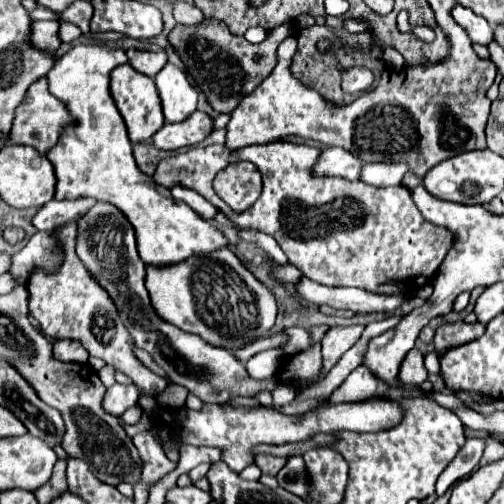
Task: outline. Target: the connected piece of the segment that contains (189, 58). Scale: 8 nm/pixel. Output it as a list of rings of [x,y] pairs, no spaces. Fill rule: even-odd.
[[[204,20],[200,26],[178,24],[170,32],[170,42],[186,64],[186,70],[194,78],[196,86],[206,94],[212,108],[216,112],[232,112],[240,104],[240,100],[248,96],[256,86],[260,86],[260,82],[272,72],[272,68],[276,66],[278,44],[292,34],[292,24],[280,24],[268,34],[264,42],[250,44],[246,38],[230,34],[224,22]],[[254,56],[262,56],[262,60],[254,62]]]

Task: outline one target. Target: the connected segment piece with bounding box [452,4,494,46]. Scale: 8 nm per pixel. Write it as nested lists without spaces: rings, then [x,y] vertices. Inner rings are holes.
[[[458,4],[458,6],[454,6],[452,16],[468,32],[468,36],[472,38],[474,44],[488,46],[494,40],[494,28],[484,18],[480,18],[478,14],[474,14],[472,10],[468,10],[468,8],[464,8],[464,6]]]

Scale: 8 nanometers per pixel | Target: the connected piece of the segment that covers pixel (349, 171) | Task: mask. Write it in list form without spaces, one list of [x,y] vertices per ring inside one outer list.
[[[332,146],[326,148],[320,156],[320,162],[316,164],[316,174],[328,174],[328,176],[342,176],[348,180],[356,180],[360,178],[360,170],[362,170],[364,162],[354,156],[352,152]]]

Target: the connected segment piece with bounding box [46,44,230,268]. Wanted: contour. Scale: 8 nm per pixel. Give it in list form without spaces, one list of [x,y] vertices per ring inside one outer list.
[[[76,44],[48,72],[50,92],[62,100],[78,120],[78,124],[66,128],[56,146],[46,152],[58,178],[56,200],[90,196],[120,208],[136,230],[138,252],[148,266],[164,268],[184,262],[194,254],[210,254],[226,248],[230,242],[214,224],[202,220],[188,204],[176,202],[166,188],[158,186],[152,176],[146,176],[136,166],[132,142],[108,88],[110,72],[124,62],[128,62],[128,56],[122,48]]]

